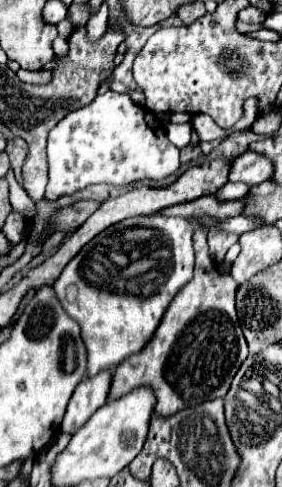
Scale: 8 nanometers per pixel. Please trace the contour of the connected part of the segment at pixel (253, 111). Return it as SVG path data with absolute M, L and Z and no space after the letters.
M247 99L245 101L245 115L231 131L247 131L257 119L259 119L259 99Z

